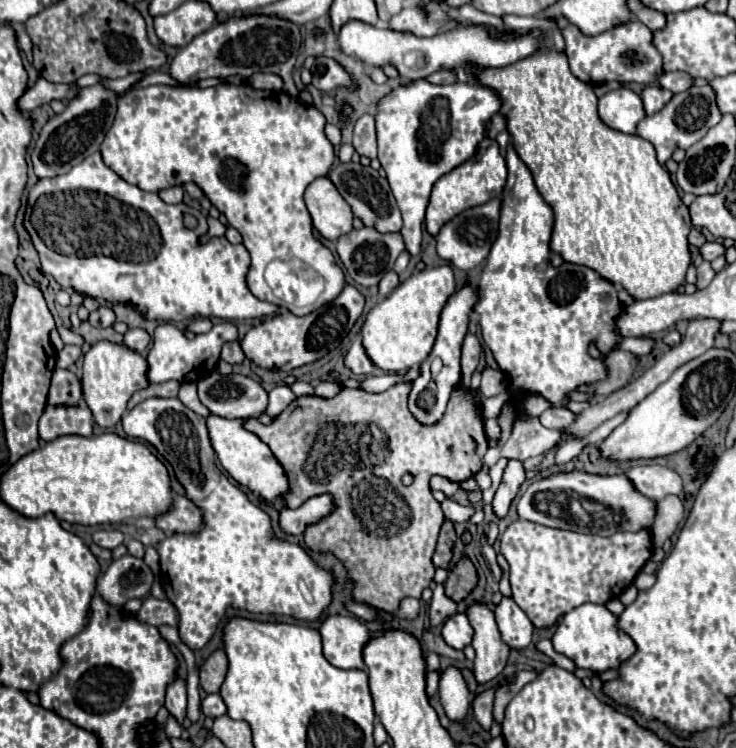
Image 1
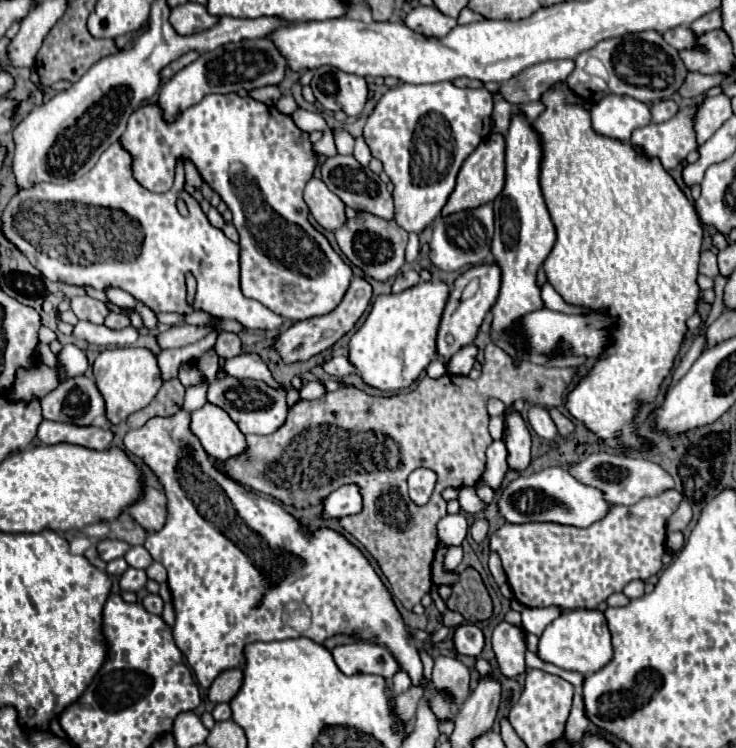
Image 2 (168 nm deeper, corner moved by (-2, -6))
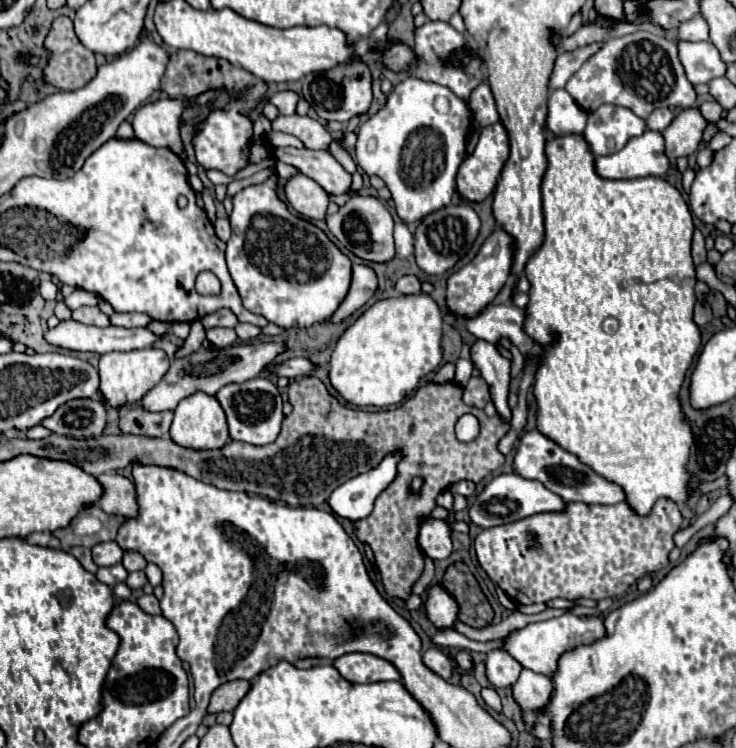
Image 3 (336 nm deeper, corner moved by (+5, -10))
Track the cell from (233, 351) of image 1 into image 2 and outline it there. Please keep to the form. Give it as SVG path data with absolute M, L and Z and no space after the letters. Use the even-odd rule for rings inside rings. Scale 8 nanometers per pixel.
M219 332L219 340L215 344L215 352L219 358L227 360L227 358L235 358L235 354L243 354L243 346L237 334L229 334L229 332Z

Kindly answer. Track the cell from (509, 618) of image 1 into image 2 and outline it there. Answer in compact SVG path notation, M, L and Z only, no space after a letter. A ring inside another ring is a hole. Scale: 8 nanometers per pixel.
M509 622L497 624L497 628L493 630L493 652L505 676L513 678L525 672L525 630Z

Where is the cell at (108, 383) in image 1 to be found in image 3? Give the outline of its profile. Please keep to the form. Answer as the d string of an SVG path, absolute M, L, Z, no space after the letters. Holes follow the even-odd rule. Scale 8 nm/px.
M144 348L144 350L132 350L132 352L110 352L100 358L100 390L106 398L106 404L110 408L118 408L122 404L138 402L152 386L160 382L160 378L166 374L170 366L170 358L164 350L158 348Z

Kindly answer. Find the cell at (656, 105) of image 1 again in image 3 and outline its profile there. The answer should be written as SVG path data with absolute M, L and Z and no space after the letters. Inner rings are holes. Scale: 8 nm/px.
M658 108L658 110L654 110L654 112L648 116L648 120L646 120L648 130L662 132L662 130L672 122L672 118L674 118L674 114L670 112L670 108Z

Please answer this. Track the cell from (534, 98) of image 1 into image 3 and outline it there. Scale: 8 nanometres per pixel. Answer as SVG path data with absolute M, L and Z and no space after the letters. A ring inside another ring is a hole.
M568 134L560 136L554 140L548 140L546 144L546 156L548 156L548 170L542 180L542 204L544 204L544 242L542 246L530 256L530 260L524 266L526 278L530 282L530 292L528 292L528 306L524 308L526 320L522 330L544 348L542 362L538 364L534 372L534 386L532 394L536 398L536 428L540 434L546 438L554 440L560 448L572 452L580 462L590 466L596 474L606 478L612 484L618 484L624 494L626 502L630 504L632 512L638 516L646 516L652 512L652 506L656 504L658 498L668 498L676 504L684 504L694 490L708 494L710 492L710 482L700 482L696 488L690 484L692 474L688 474L688 454L690 446L694 442L694 434L690 428L690 420L682 414L682 406L678 400L680 388L684 384L686 372L700 348L702 334L700 328L694 322L694 262L690 256L690 242L692 242L692 232L694 232L694 222L692 214L688 210L686 200L682 194L668 184L664 178L636 178L636 180L606 180L600 178L594 172L594 156L590 152L590 146L584 142L582 136ZM606 318L616 318L618 320L618 330L608 334L602 330L602 322Z

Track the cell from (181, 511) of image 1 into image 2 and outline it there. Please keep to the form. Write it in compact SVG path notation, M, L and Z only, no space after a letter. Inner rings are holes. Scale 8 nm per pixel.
M145 486L143 498L133 504L129 512L147 532L161 530L163 522L167 520L167 496L161 490Z

